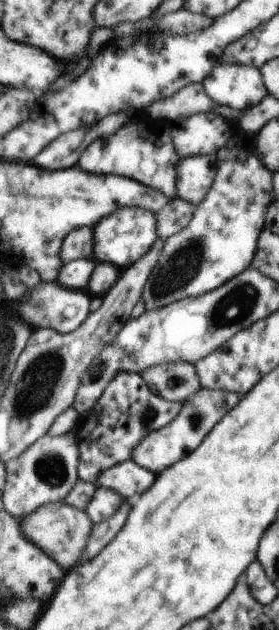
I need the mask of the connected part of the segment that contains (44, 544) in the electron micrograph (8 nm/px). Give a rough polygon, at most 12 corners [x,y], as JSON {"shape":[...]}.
{"shape":[[65,501],[21,520],[24,534],[68,570],[94,524]]}

